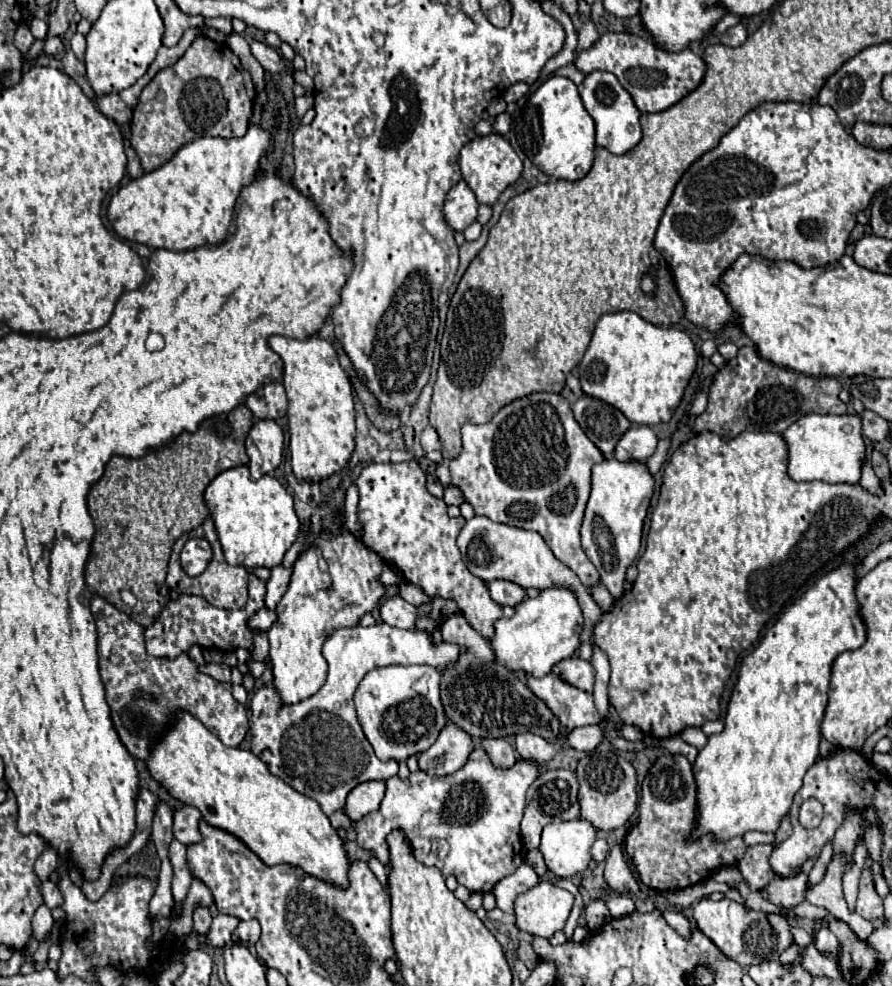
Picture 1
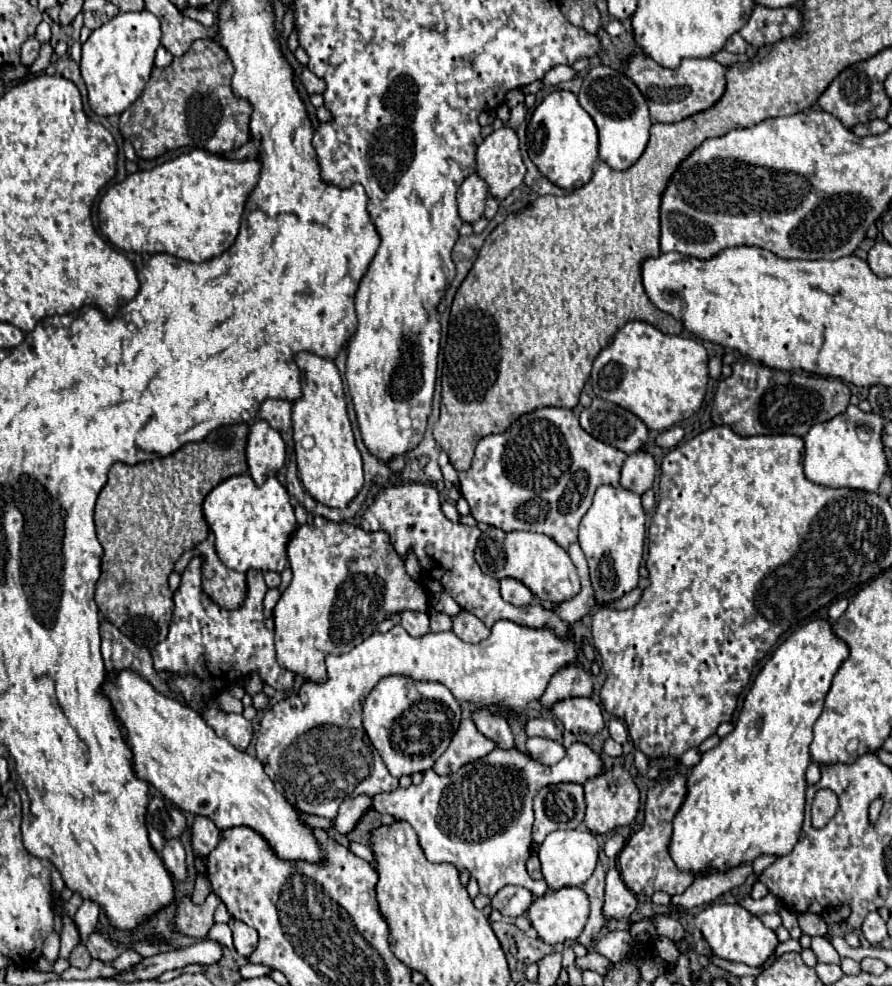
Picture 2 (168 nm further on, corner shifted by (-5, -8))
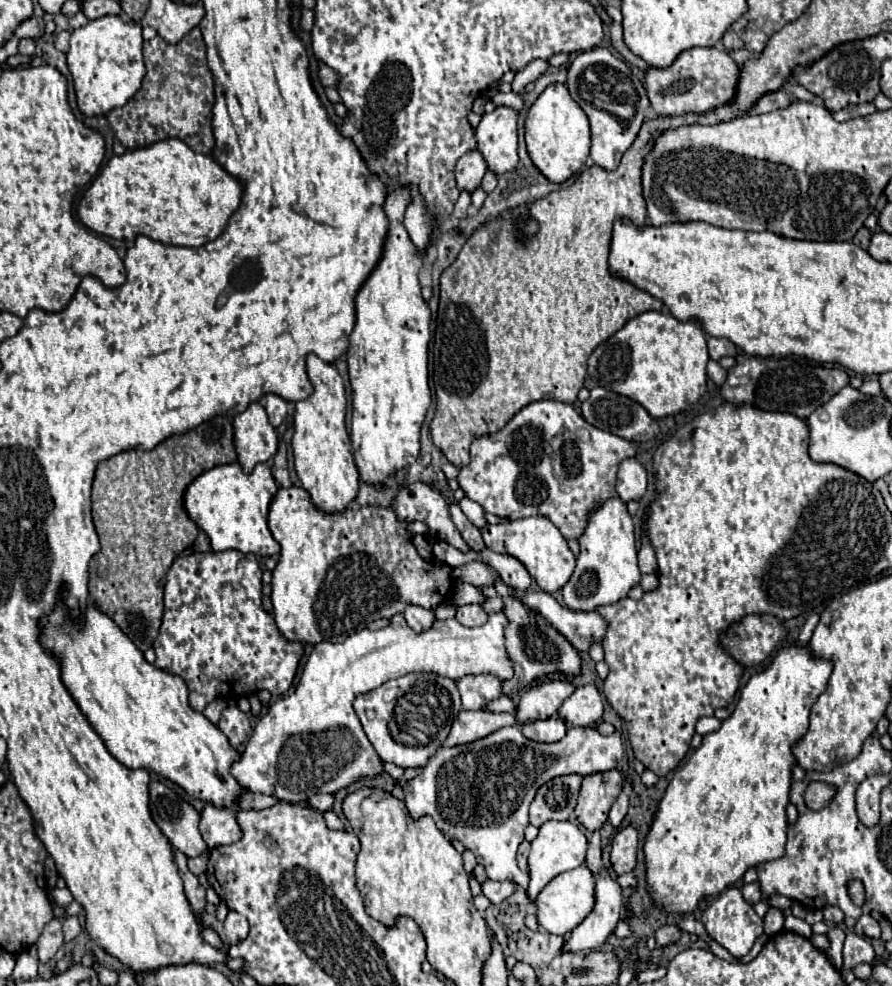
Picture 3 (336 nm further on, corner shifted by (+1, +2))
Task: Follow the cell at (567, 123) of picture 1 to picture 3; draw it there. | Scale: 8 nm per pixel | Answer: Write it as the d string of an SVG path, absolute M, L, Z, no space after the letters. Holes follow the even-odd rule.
M554 83L544 89L544 93L530 107L524 129L528 155L546 179L550 179L552 183L564 183L572 175L582 171L590 153L590 125L586 113L570 97L566 85Z

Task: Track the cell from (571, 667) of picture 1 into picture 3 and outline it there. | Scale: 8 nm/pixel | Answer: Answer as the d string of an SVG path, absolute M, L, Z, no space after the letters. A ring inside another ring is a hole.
M552 679L544 681L532 689L528 689L520 703L518 703L518 721L532 721L532 719L548 719L552 713L558 711L558 707L564 703L570 693L574 693L574 685L570 681Z

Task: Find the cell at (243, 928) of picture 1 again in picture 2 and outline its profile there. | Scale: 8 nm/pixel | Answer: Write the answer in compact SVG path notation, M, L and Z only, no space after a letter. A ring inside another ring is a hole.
M230 919L228 921L230 929L232 929L232 935L234 935L234 947L238 951L238 955L242 957L248 957L256 945L258 945L258 933L254 927L238 921L238 919Z

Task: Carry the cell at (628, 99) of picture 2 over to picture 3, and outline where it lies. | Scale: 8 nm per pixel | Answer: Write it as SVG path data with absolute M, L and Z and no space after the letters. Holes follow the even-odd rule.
M594 47L580 53L568 69L568 91L572 99L582 107L592 127L590 157L604 169L616 169L624 151L634 143L650 107L642 81L632 69L616 59L606 47Z

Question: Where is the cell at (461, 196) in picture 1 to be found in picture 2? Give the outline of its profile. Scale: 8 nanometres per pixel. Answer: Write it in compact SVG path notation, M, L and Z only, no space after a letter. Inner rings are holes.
M472 173L464 179L464 183L458 189L458 211L462 221L474 223L484 213L484 201L488 197L488 185L480 175Z

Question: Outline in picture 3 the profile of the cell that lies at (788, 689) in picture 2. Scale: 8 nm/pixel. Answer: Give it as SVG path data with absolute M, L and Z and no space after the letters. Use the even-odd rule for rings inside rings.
M792 641L780 647L764 673L750 677L740 693L734 713L722 721L718 731L704 735L702 745L674 773L644 843L650 895L656 903L662 903L666 911L694 911L702 897L722 893L734 885L734 881L738 881L746 869L756 867L762 861L782 857L788 833L786 807L790 803L794 767L792 747L800 743L808 731L810 707L822 689L826 689L832 667L832 661L816 657L810 645L798 645Z

